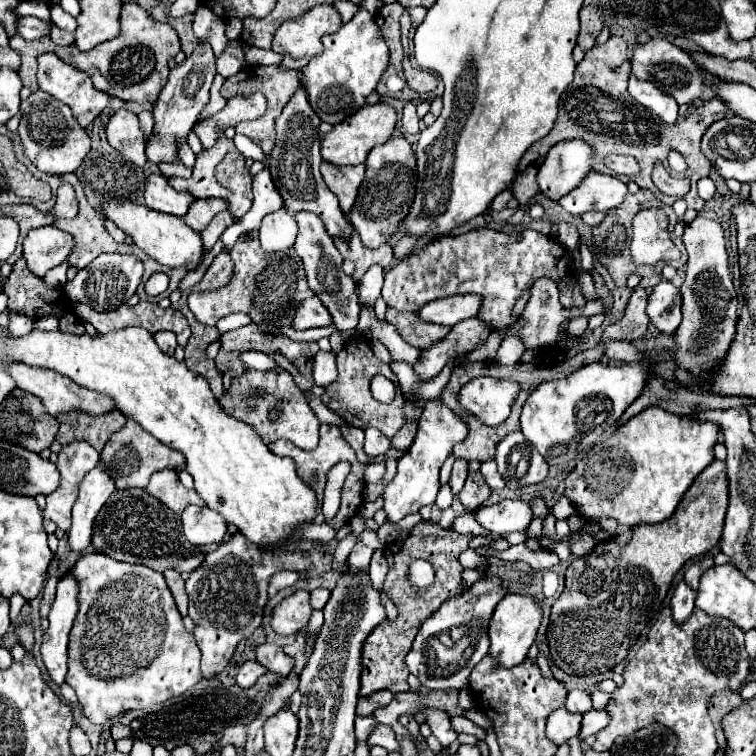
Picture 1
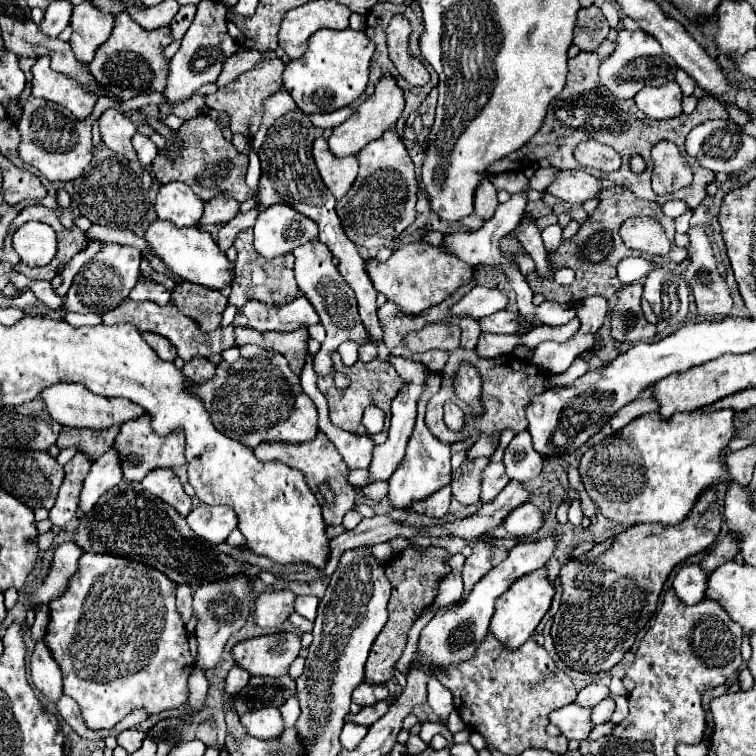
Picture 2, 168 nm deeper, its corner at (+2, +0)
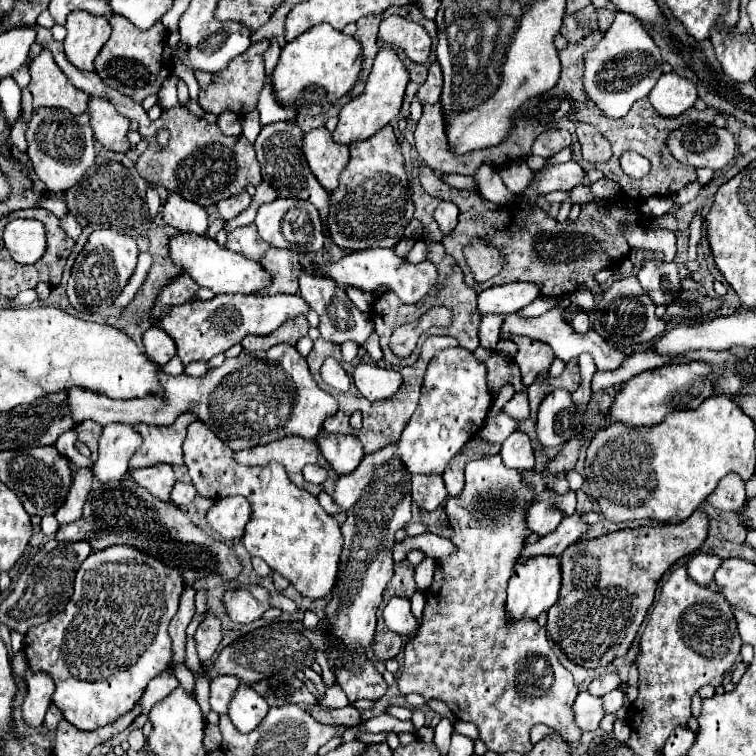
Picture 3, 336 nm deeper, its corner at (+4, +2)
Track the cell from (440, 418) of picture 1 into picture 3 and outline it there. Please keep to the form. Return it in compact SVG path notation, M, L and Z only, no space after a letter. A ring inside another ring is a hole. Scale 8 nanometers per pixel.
M459 346L439 350L427 366L417 412L411 416L397 444L397 454L403 458L407 470L411 474L443 474L447 462L461 446L477 436L491 404L493 394L487 388L485 364Z

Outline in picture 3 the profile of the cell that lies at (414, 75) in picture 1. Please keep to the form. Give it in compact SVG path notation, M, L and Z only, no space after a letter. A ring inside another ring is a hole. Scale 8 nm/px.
M389 16L381 22L379 26L379 36L389 42L395 44L399 48L405 50L405 54L417 62L423 64L429 58L431 52L431 38L425 32L423 26L413 24L405 18L397 18L397 16Z

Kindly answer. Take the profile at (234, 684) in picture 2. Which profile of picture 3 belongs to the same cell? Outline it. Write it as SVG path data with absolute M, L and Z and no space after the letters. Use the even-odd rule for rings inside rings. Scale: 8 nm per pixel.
M217 676L211 680L211 692L209 692L209 704L211 710L217 714L227 714L229 700L233 698L235 690L239 686L239 680L233 676Z

